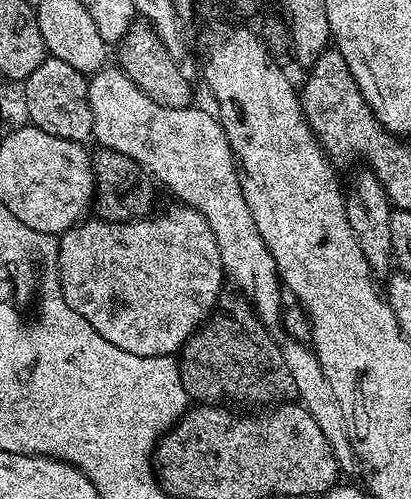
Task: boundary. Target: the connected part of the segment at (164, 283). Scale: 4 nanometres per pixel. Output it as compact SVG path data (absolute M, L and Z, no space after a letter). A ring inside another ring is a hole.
M181 202L171 203L171 208L167 210L163 216L159 214L151 215L149 218L139 218L137 220L130 220L126 224L113 224L107 220L99 220L97 218L91 219L89 222L82 222L75 227L68 229L63 234L59 235L56 240L56 261L58 260L58 276L56 275L57 283L60 285L60 291L62 296L68 302L68 306L72 306L72 310L76 310L76 314L80 314L80 318L84 318L92 326L92 330L96 330L96 334L100 334L108 342L112 342L112 346L120 346L120 350L128 350L128 354L140 354L141 356L174 356L175 353L181 349L186 340L196 331L200 325L207 320L214 311L215 306L218 304L218 297L222 295L224 291L224 273L222 271L222 259L220 258L220 246L216 242L216 234L212 234L212 226L208 226L208 222L204 218L204 214L197 212L195 208L189 208L187 204Z

